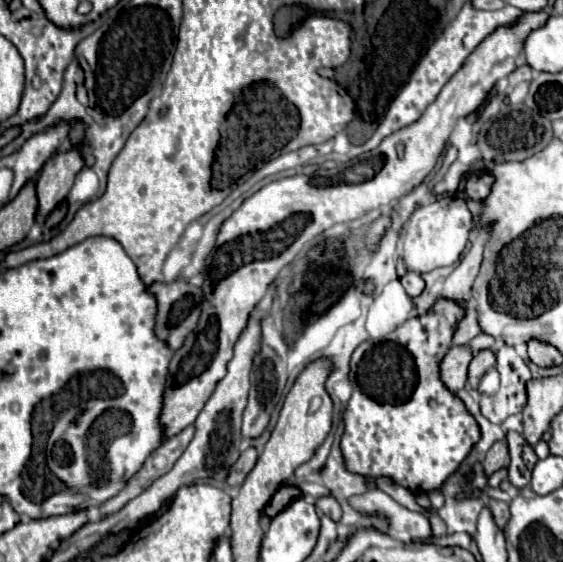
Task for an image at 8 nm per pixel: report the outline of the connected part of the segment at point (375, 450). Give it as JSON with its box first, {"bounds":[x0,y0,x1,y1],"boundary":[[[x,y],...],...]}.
{"bounds":[340,299,480,493],"boundary":[[[438,299],[426,315],[396,327],[366,349],[356,367],[358,391],[344,411],[340,449],[350,473],[390,477],[412,493],[438,491],[480,441],[480,429],[460,397],[440,379],[440,363],[466,309],[450,299]]]}

